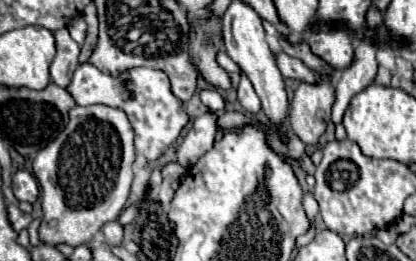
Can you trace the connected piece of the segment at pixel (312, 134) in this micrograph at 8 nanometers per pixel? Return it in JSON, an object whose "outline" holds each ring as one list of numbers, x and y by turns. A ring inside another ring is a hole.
{"outline":[[319,76,317,86,309,86,301,82,295,90,289,122,291,130,303,140,307,146,315,146,321,134,325,132,327,118,331,118,331,106,335,102,335,88,331,86,327,76]]}

